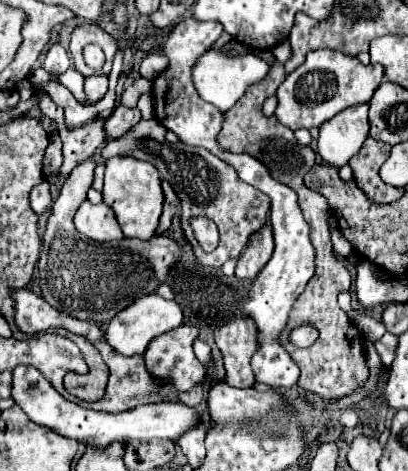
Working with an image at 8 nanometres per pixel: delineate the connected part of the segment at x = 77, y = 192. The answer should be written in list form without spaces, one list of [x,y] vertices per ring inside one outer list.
[[[91,155],[81,161],[65,179],[61,193],[49,213],[37,279],[43,297],[55,309],[69,313],[75,319],[105,325],[117,315],[117,311],[127,307],[131,299],[153,293],[163,281],[163,275],[167,275],[169,269],[181,259],[181,251],[171,237],[151,237],[149,241],[125,237],[119,241],[99,243],[79,235],[79,231],[75,231],[73,227],[71,209],[77,209],[77,205],[87,199],[87,191],[91,189],[95,179],[95,167],[97,163]]]

